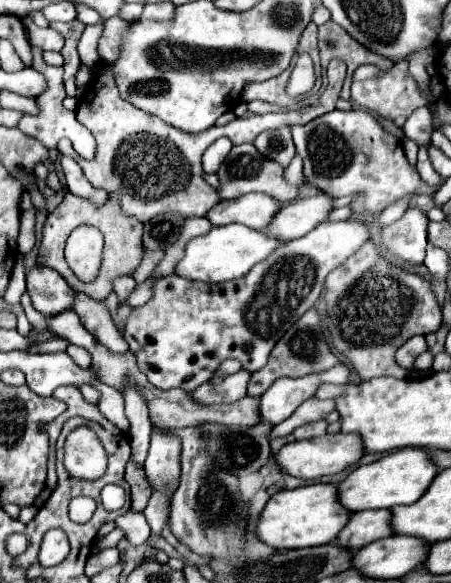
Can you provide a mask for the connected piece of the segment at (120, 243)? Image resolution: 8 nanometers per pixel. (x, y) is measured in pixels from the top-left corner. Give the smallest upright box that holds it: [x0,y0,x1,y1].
[37,192,143,300]

